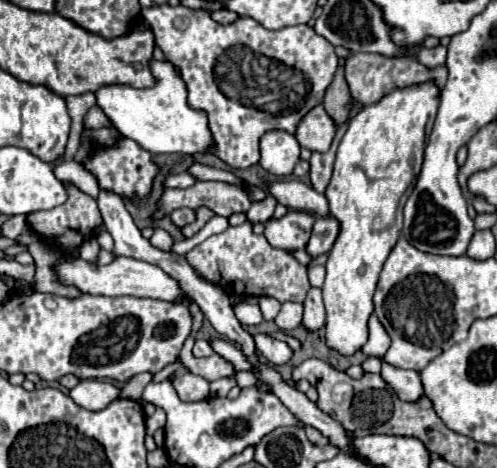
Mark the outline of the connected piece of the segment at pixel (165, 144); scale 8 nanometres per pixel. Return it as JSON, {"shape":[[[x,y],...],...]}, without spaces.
{"shape":[[[149,61],[155,85],[149,89],[135,89],[131,85],[105,85],[95,91],[97,107],[109,117],[111,125],[127,139],[133,139],[141,149],[161,155],[161,153],[181,153],[181,155],[207,155],[215,145],[209,133],[207,113],[193,109],[187,103],[185,81],[169,61]]]}

